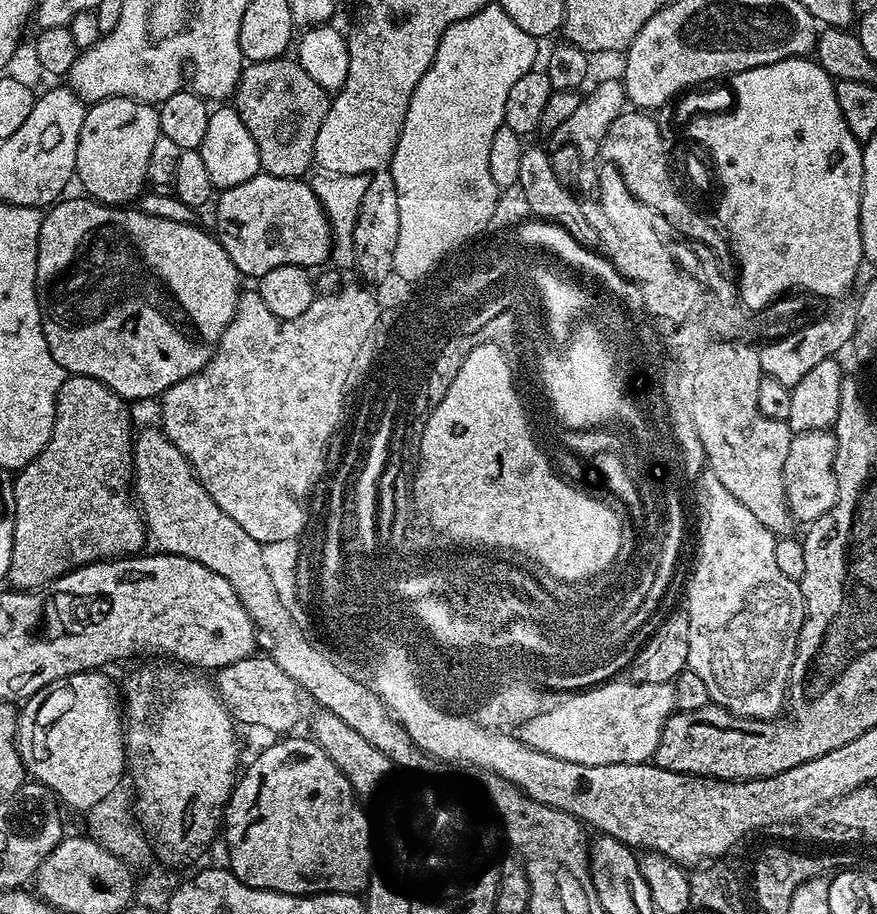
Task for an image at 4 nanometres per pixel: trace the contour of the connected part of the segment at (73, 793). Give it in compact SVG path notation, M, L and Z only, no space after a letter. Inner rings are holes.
M100 670L70 674L54 682L43 693L44 701L40 701L40 698L33 699L27 705L28 720L32 723L28 728L28 744L19 745L25 773L35 783L44 784L65 809L77 808L81 814L97 805L126 774L122 700L117 685L115 688L111 678L103 676L104 674Z

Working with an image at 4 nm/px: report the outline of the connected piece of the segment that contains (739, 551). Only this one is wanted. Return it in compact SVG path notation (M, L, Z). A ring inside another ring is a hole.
M706 476L703 484L700 484L699 505L701 510L698 520L704 525L700 528L700 549L696 552L696 569L688 580L686 611L690 618L690 638L688 639L687 671L698 674L698 678L706 682L706 690L711 703L719 704L721 708L730 710L736 716L745 716L751 720L775 720L783 713L780 711L783 710L784 700L786 701L788 696L788 675L796 657L796 647L800 645L800 628L804 625L804 595L799 583L786 578L786 574L782 574L778 562L774 559L774 546L777 542L774 533L766 526L762 526L762 522L758 522L758 518L754 518L754 514L750 514L750 510L746 510L746 506L742 506L738 498L734 498L734 494L730 494L730 490L721 487L716 479L712 479L712 476Z

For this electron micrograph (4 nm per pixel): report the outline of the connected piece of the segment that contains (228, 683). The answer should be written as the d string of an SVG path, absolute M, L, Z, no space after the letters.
M253 654L238 662L230 662L230 666L215 673L214 684L228 713L241 725L253 724L268 732L288 734L299 729L296 727L304 719L305 723L314 712L314 701L305 688L298 686L298 682L294 682L294 678L290 678L290 674L286 674L286 670L267 654Z

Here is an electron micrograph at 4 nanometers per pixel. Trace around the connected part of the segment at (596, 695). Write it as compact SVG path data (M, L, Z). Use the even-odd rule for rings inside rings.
M613 678L607 683L597 684L595 687L585 688L583 691L573 691L565 695L561 704L553 708L545 707L534 716L527 717L519 725L518 735L520 741L534 750L542 750L542 754L550 754L554 758L562 758L566 762L578 762L582 766L610 766L611 764L642 764L651 761L656 755L656 747L662 738L662 732L673 712L677 711L676 689L672 684L635 684L631 678Z

